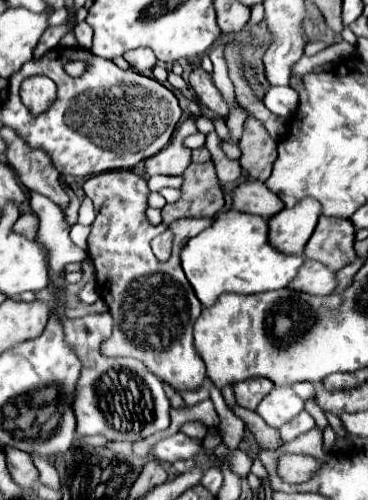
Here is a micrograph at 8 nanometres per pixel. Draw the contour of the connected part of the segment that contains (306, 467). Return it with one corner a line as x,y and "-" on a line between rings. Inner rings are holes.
292,454
292,460
278,460
278,476
288,484
300,484
320,470
320,460
308,454

